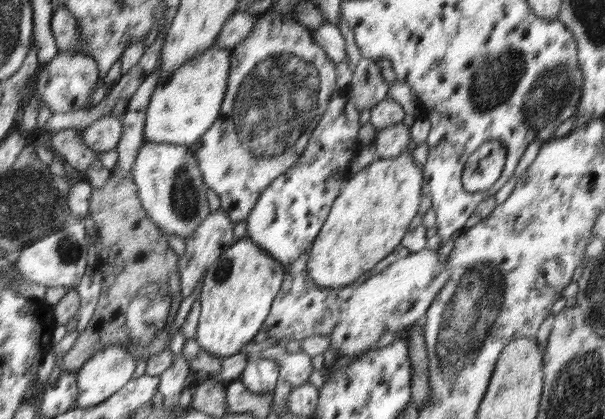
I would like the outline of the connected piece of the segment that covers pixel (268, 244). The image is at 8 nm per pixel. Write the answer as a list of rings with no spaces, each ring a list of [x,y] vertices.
[[[333,95],[326,111],[322,114],[315,130],[296,163],[289,167],[280,177],[277,177],[261,194],[252,208],[246,221],[246,237],[250,238],[256,247],[266,251],[272,259],[282,263],[285,268],[290,267],[300,255],[309,253],[313,241],[319,235],[323,223],[331,210],[331,205],[338,197],[342,185],[350,179],[350,164],[361,151],[358,139],[361,112],[356,109],[355,103],[349,96]]]

